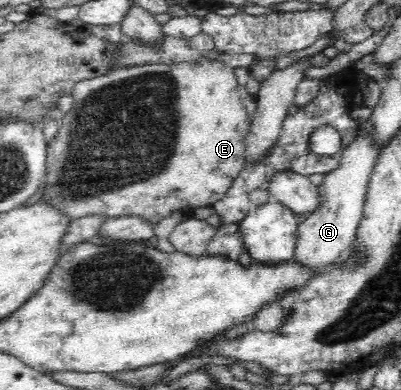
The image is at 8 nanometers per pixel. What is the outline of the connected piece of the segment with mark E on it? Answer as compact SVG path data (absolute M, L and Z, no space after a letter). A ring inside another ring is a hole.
M209 56L197 58L195 61L180 61L170 64L161 62L117 67L105 76L80 82L75 86L72 98L71 113L67 113L63 117L63 127L59 129L59 135L51 140L51 145L48 145L43 196L53 206L61 206L67 212L67 216L73 220L84 215L105 213L108 218L143 216L146 220L157 224L173 211L189 213L197 207L213 207L216 201L225 197L233 180L245 164L246 137L258 108L253 95L247 93L245 86L239 85L237 77L235 77L235 68L219 58L209 58Z

